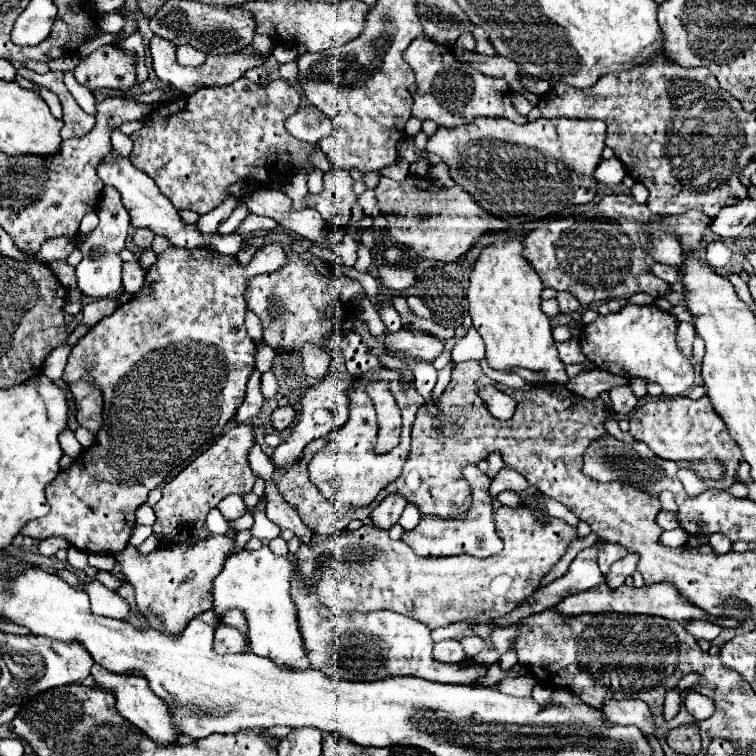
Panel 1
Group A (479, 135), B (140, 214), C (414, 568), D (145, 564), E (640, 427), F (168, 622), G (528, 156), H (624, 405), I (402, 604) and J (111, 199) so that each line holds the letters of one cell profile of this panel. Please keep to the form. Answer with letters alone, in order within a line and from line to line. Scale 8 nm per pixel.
A G
B
C I
D F
E
H
J

